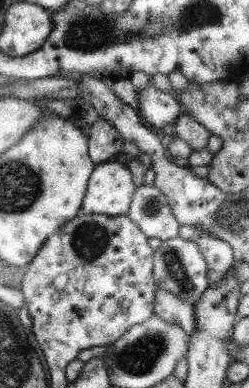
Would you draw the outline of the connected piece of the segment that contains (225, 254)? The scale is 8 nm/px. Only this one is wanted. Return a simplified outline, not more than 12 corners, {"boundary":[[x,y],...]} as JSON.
{"boundary":[[207,232],[193,239],[208,263],[210,284],[231,268],[233,250]]}

